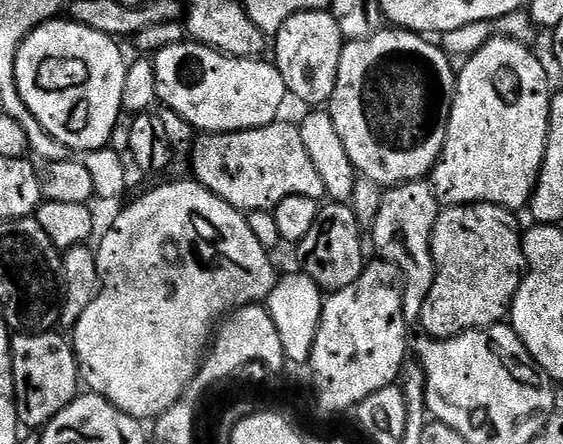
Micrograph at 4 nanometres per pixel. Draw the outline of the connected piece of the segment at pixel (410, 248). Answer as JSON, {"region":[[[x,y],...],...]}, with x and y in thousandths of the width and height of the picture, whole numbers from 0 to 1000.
{"region":[[[758,408],[714,410],[680,430],[671,486],[657,511],[659,561],[663,554],[675,570],[670,574],[680,588],[700,595],[718,624],[714,703],[719,725],[726,730],[744,727],[750,685],[757,685],[757,667],[764,667],[764,649],[774,628],[774,597],[767,583],[767,525],[783,471],[774,437]]]}

